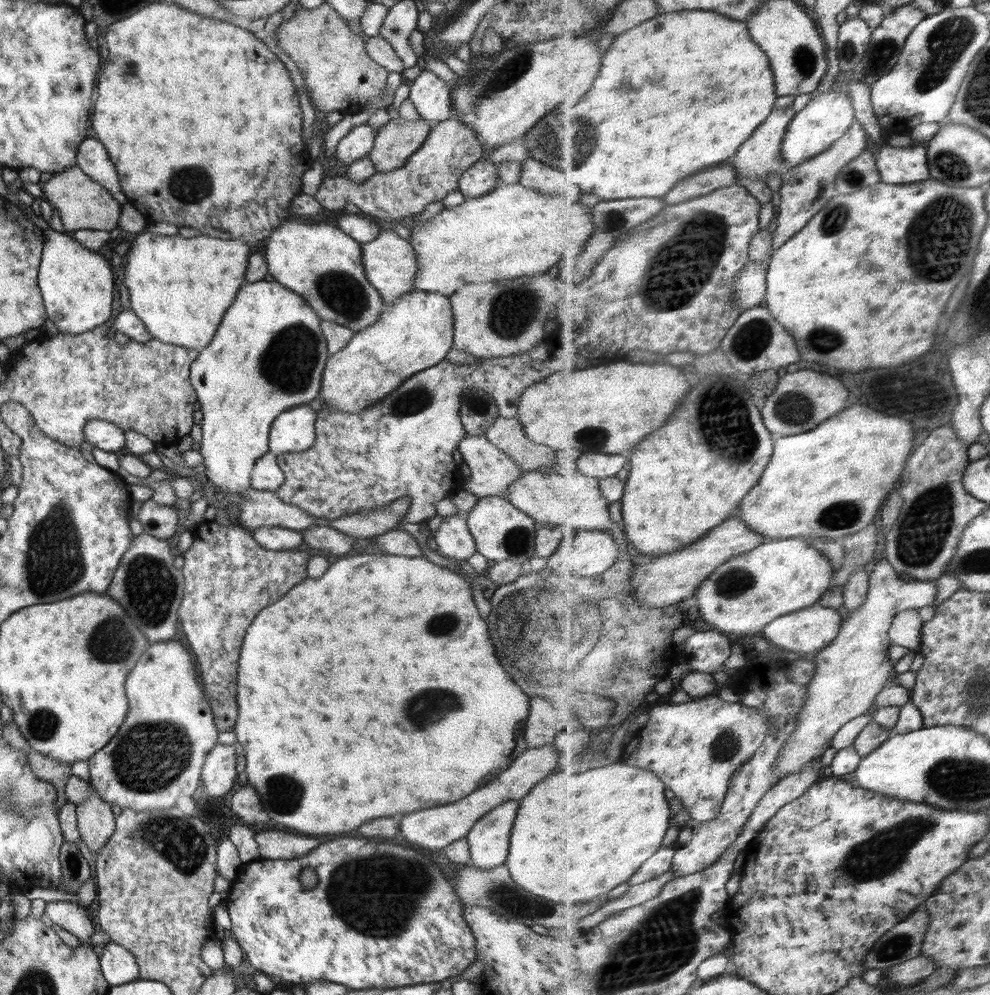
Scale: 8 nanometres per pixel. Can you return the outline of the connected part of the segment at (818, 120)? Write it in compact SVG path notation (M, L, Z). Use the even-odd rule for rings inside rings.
M831 91L812 100L808 107L797 112L796 119L792 121L782 145L782 154L786 162L792 166L798 166L833 148L835 143L840 141L858 121L852 102L853 98L849 93Z

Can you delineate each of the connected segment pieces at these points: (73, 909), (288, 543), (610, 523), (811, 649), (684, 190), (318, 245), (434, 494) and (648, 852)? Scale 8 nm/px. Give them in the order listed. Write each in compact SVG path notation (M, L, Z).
M70 901L48 902L45 912L54 924L77 936L82 945L94 947L90 940L95 930L84 906Z
M261 526L250 532L254 540L266 550L292 550L304 544L300 531L282 526Z
M566 464L552 470L532 470L523 471L520 478L507 488L507 498L518 510L525 512L530 518L533 518L536 524L558 526L561 528L576 528L578 532L581 529L586 530L622 530L620 526L611 517L611 502L603 493L601 479L589 477L584 473L576 473Z
M816 604L781 616L764 630L764 634L770 641L786 650L813 656L818 651L828 648L831 642L839 637L844 622L844 616L838 612L838 609Z
M729 161L679 182L665 196L665 201L672 208L672 206L679 205L681 202L712 194L727 186L734 186L738 182L739 172Z
M288 222L277 226L264 240L262 254L276 282L299 294L321 320L341 324L355 333L378 322L386 309L376 287L368 282L361 243L337 226Z
M532 350L526 354L476 360L473 365L459 365L444 360L436 366L420 370L408 377L394 392L385 396L370 408L358 413L340 412L331 406L323 406L315 420L314 444L302 452L279 454L276 462L284 473L282 486L276 496L286 504L305 510L315 518L336 520L360 512L362 508L382 508L393 500L406 497L410 503L401 523L426 523L436 516L435 502L464 485L465 472L454 462L454 450L464 437L459 410L461 396L467 388L480 389L494 397L499 416L517 416L520 396L528 386L546 378L554 370L566 370L566 364L558 364L556 356L546 352L546 360L538 358Z
M625 762L584 774L558 770L544 778L544 782L538 782L526 798L519 801L506 866L516 884L546 900L560 904L594 900L596 896L608 894L620 884L629 882L644 863L659 852L673 826L673 818L666 784L651 770Z

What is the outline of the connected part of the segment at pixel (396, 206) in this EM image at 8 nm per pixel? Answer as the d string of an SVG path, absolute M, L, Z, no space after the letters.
M450 118L432 123L426 141L416 150L415 154L408 157L403 167L383 173L376 172L364 182L359 183L346 176L326 178L313 197L321 204L322 208L328 211L343 210L346 204L350 202L350 204L354 204L362 212L375 217L375 219L384 221L396 220L397 222L408 224L416 216L420 215L432 201L443 201L447 194L454 192L459 187L458 181L462 173L466 172L476 161L482 159L482 154L484 154L483 145L478 141L478 137L476 137L473 129L466 126L463 122Z

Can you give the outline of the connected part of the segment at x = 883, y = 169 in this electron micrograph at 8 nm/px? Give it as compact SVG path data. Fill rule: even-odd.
M886 143L876 155L883 181L892 184L912 184L932 178L928 154L924 146L894 148Z

